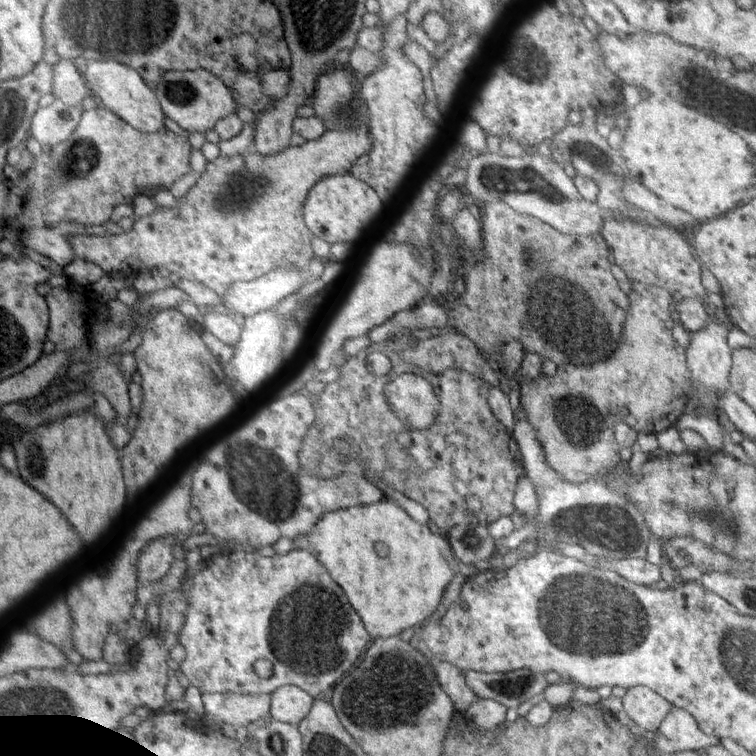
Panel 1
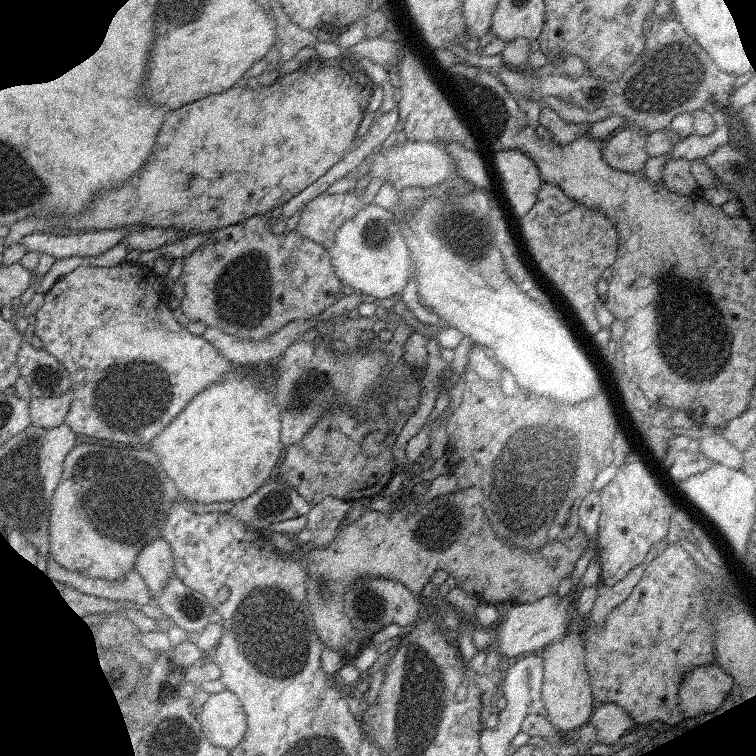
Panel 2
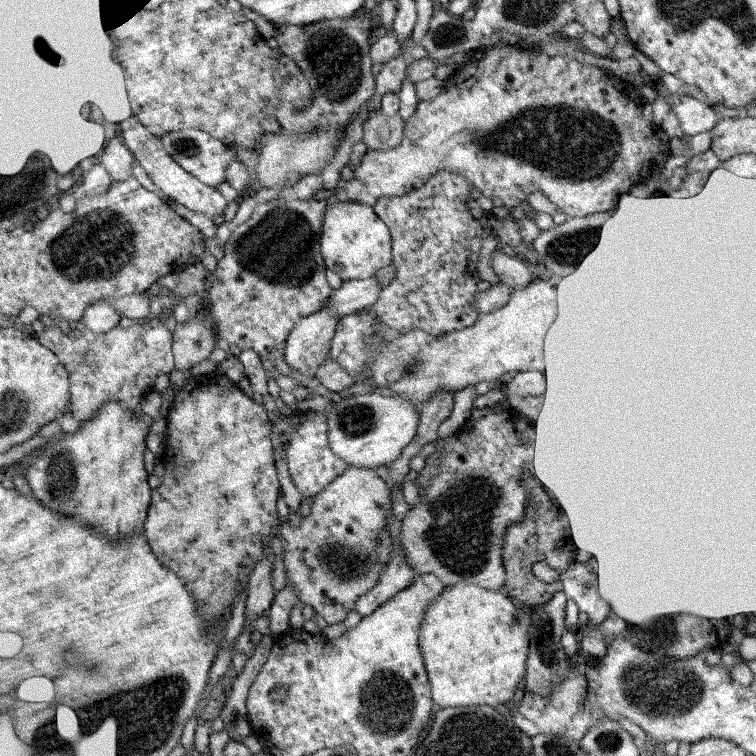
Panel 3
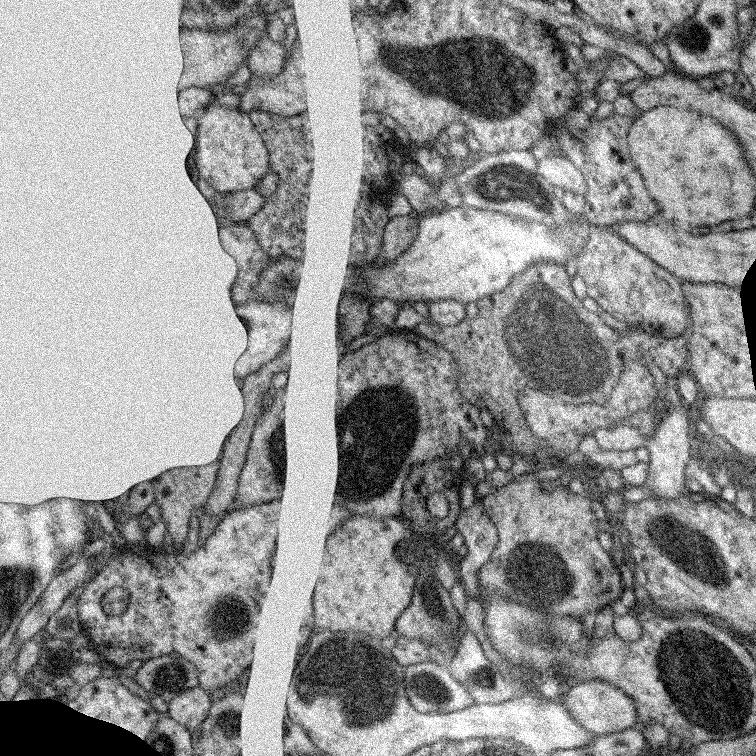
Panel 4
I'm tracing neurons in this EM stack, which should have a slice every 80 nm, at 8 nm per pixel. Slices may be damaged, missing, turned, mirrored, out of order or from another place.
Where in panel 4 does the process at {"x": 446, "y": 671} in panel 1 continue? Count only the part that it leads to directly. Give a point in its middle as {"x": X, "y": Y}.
{"x": 432, "y": 688}

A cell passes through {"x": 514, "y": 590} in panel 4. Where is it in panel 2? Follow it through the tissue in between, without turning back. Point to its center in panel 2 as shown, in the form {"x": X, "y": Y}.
{"x": 449, "y": 533}

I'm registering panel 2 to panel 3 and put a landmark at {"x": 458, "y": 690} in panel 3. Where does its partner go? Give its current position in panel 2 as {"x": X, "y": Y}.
{"x": 176, "y": 458}

